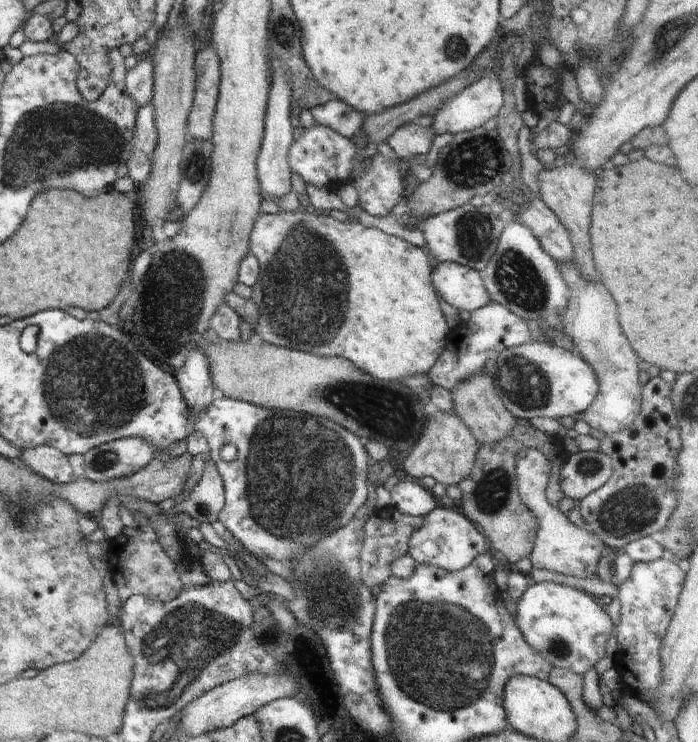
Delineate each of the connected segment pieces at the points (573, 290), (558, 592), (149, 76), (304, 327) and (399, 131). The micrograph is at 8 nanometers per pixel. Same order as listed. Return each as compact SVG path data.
M573 260L567 263L558 263L558 270L562 275L562 278L568 285L570 294L569 301L566 305L566 310L561 316L562 331L575 346L574 352L583 357L583 359L592 367L596 378L598 379L598 394L592 401L592 404L582 413L582 420L589 424L594 430L602 430L607 435L620 432L623 428L628 428L630 423L638 416L641 411L641 386L638 381L639 358L636 358L636 354L632 352L626 336L622 334L620 330L620 324L618 324L618 316L616 316L616 302L614 298L610 296L610 292L606 290L604 284L600 282L589 281L581 277L578 269L573 265Z
M552 582L530 585L516 599L515 623L524 640L553 667L584 675L604 656L614 627L605 606L576 588Z
M150 55L138 58L138 65L125 73L125 85L136 110L151 104L153 98L153 63Z
M310 208L270 214L262 213L261 217L254 223L249 243L250 254L254 255L259 262L258 280L253 286L251 298L256 303L259 312L253 324L253 330L266 343L314 353L323 357L342 357L355 364L360 370L371 374L375 379L385 381L400 381L402 378L416 373L427 374L436 362L438 355L443 351L450 328L446 323L442 309L440 309L439 294L431 279L432 267L422 248L394 235L384 233L381 229L366 227L350 220L339 222L329 214L315 212Z
M413 122L397 128L387 140L390 148L398 156L398 160L410 161L414 156L426 154L431 147L433 138L436 136L430 126L416 125Z

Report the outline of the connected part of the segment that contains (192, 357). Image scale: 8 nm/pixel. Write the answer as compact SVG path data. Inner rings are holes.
M200 348L190 351L182 368L176 374L176 380L191 410L196 415L206 413L216 398L217 391L214 390L211 381L206 355Z

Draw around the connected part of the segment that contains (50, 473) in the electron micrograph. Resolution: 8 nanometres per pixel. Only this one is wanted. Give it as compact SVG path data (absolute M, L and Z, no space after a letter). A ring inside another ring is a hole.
M48 445L24 448L18 461L56 484L70 483L75 478L68 457Z

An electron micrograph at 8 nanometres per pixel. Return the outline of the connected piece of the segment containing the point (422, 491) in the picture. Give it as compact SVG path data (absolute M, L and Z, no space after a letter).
M399 481L391 491L391 506L407 515L425 517L436 508L434 497L418 481Z

